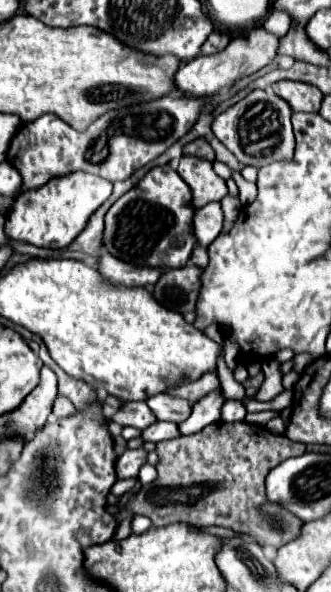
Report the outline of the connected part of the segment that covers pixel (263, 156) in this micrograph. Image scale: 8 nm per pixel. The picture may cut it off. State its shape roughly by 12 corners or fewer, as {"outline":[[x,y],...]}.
{"outline":[[252,90],[216,116],[216,138],[244,166],[294,156],[292,108]]}

